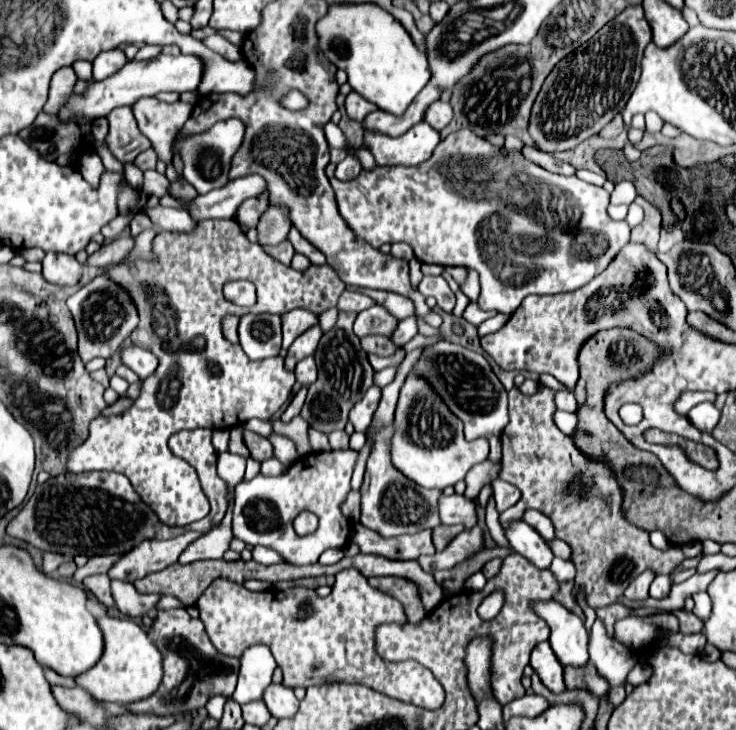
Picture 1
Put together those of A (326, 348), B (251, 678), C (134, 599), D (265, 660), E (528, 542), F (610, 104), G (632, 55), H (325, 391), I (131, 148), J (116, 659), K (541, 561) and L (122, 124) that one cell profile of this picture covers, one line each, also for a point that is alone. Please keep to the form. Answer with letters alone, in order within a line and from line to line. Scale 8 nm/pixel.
A H
B D
C
E K
F G
I L
J

